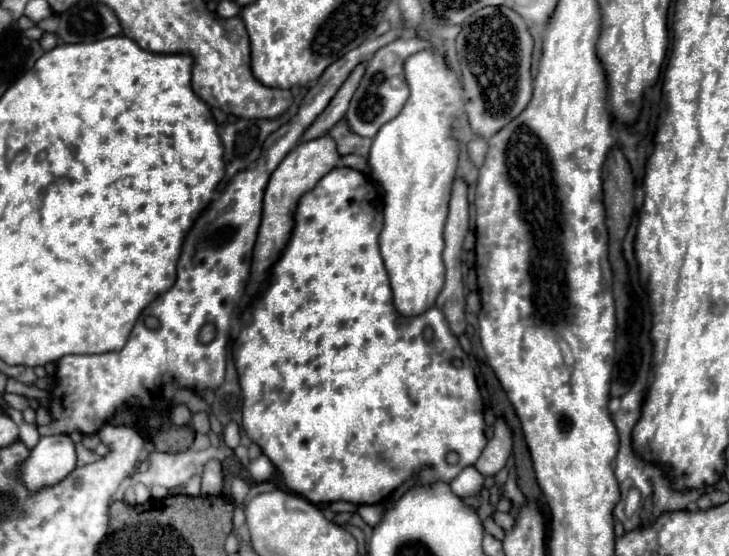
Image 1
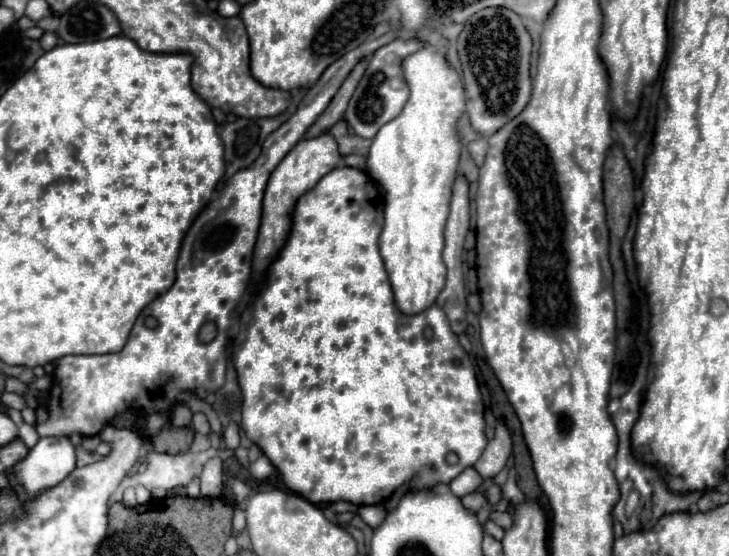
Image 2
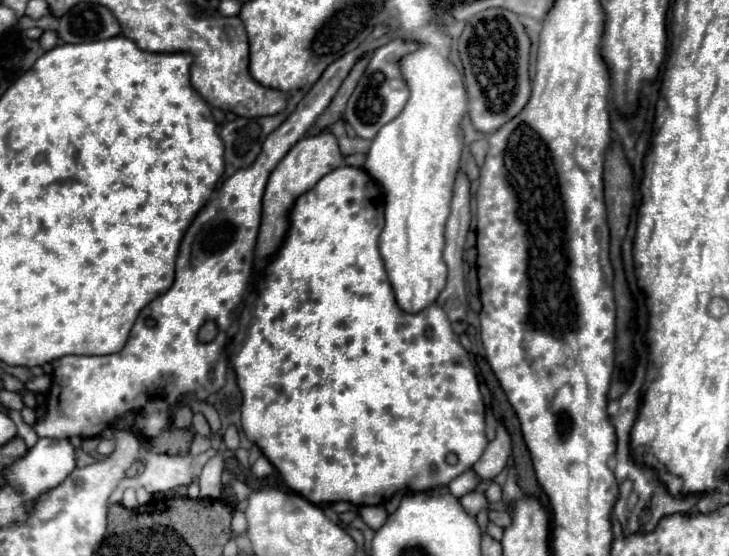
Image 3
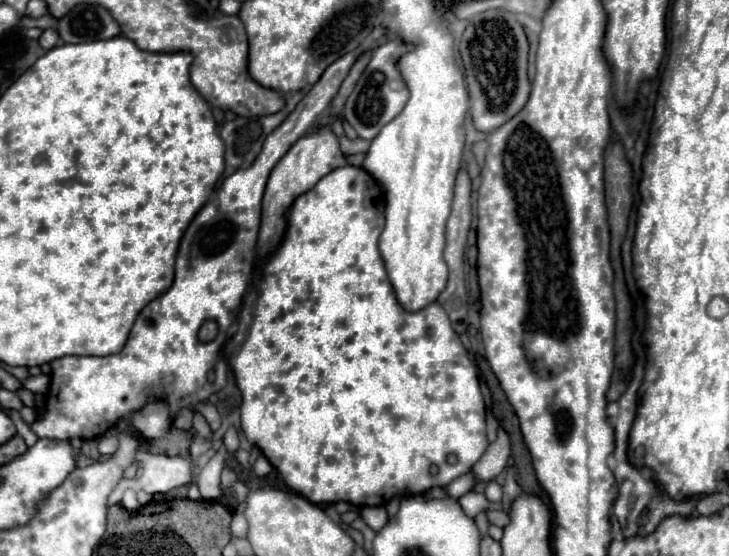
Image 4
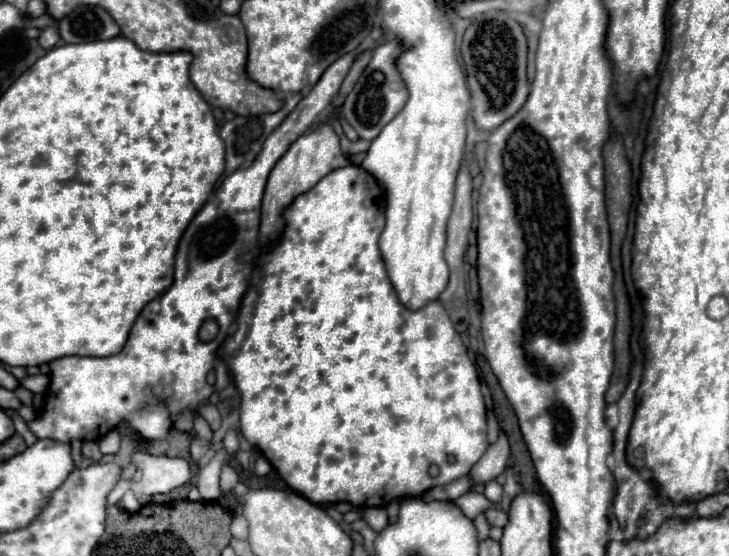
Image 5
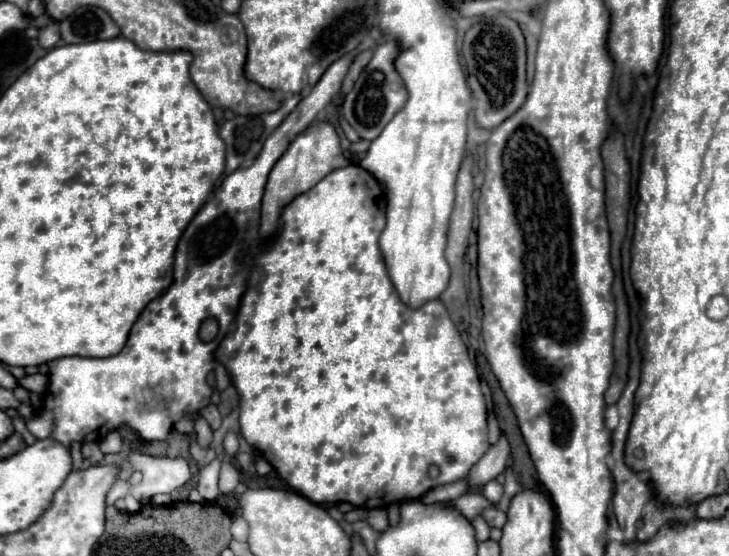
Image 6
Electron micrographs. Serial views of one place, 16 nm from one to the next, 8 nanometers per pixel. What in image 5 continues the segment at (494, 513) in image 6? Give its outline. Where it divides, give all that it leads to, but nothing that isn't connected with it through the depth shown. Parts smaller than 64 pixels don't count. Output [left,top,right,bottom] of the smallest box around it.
[484,508,508,526]

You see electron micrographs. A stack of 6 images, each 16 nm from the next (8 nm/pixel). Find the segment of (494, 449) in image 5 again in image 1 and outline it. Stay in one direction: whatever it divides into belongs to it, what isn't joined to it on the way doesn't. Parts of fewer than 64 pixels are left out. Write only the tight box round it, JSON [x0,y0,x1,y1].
[474,418,512,478]

